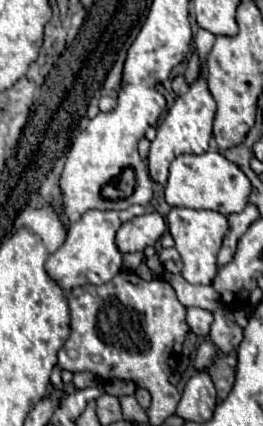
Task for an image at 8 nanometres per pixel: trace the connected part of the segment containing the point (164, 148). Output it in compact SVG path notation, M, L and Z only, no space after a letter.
M198 29L196 37L194 37L194 45L196 45L196 51L200 55L198 79L190 85L188 93L180 95L174 101L174 105L168 109L164 121L158 127L156 139L150 143L150 155L148 155L150 175L152 175L154 181L158 181L162 185L168 179L168 169L170 169L170 163L174 161L174 157L178 157L182 153L196 153L198 155L198 153L206 153L208 151L208 143L210 143L210 137L212 137L212 121L214 121L214 115L216 115L216 101L214 101L214 97L208 91L206 57L208 57L214 41L216 41L216 37L210 31Z

